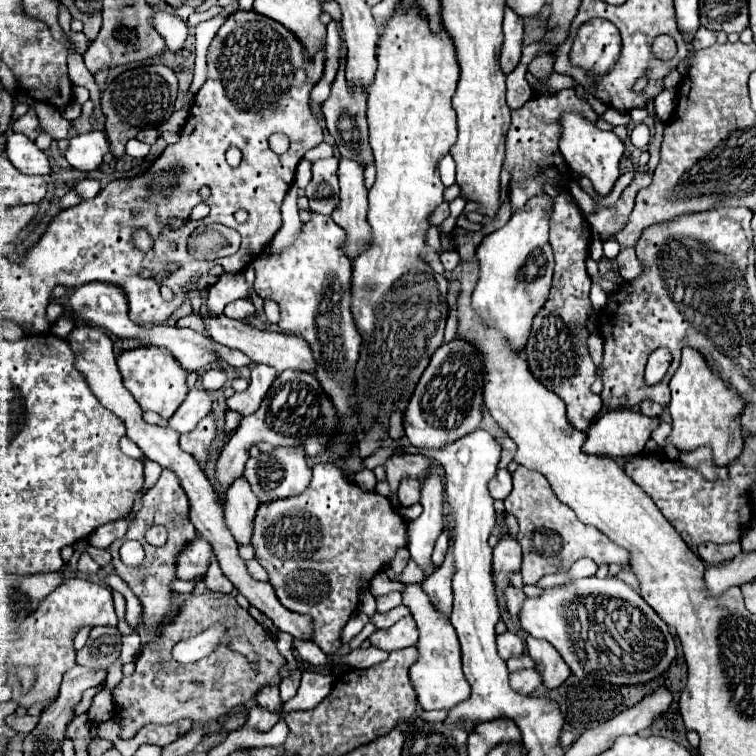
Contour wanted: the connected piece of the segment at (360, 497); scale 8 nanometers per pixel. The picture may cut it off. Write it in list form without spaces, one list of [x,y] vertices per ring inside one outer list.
[[[318,462],[312,472],[312,482],[300,496],[274,500],[258,508],[252,546],[256,550],[256,560],[268,570],[270,584],[282,606],[312,616],[312,642],[318,644],[324,654],[334,654],[342,646],[342,628],[358,608],[358,592],[362,592],[364,584],[384,570],[396,552],[408,544],[408,530],[398,512],[390,508],[388,498],[360,490],[342,470],[332,464],[328,466],[328,462]]]

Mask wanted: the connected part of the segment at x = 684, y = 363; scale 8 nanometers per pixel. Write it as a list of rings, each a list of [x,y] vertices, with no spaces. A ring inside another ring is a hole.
[[[694,348],[682,350],[682,360],[670,380],[670,390],[670,444],[676,446],[680,452],[694,452],[700,446],[708,446],[712,450],[712,460],[716,466],[728,466],[732,460],[736,460],[744,448],[740,430],[740,412],[744,408],[744,402],[736,390],[732,390],[716,374],[712,374],[700,352],[696,352]]]

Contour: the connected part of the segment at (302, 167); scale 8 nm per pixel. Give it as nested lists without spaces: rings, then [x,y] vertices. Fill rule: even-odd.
[[[300,160],[300,164],[298,164],[298,170],[296,170],[296,180],[294,180],[294,184],[298,186],[298,188],[306,188],[306,184],[310,182],[310,162],[308,160]]]

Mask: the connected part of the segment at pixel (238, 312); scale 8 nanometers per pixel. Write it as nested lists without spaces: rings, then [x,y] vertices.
[[[234,300],[226,306],[224,314],[228,318],[234,318],[234,320],[244,320],[246,316],[254,314],[254,304],[250,300]]]

